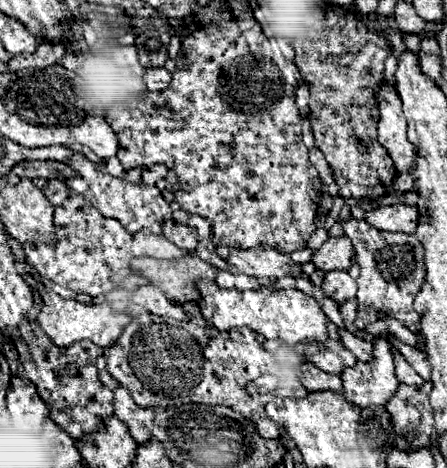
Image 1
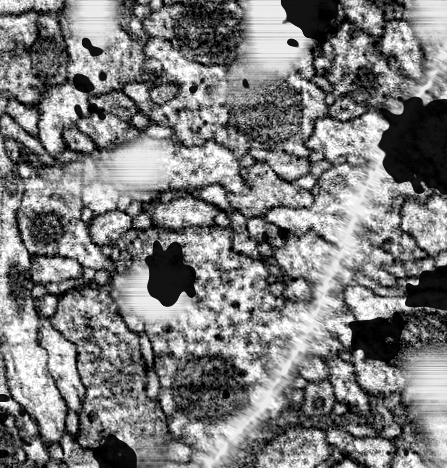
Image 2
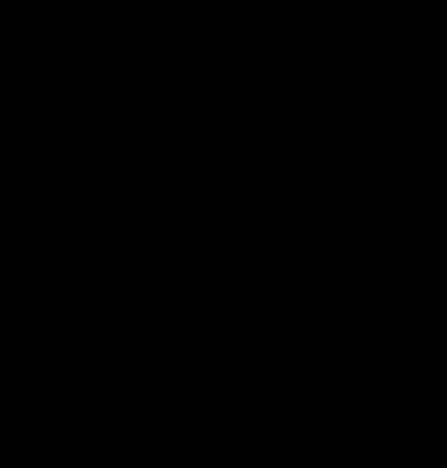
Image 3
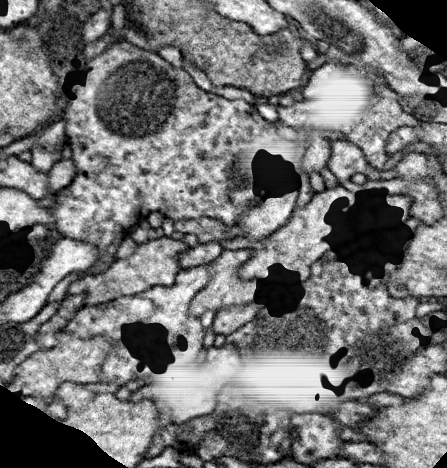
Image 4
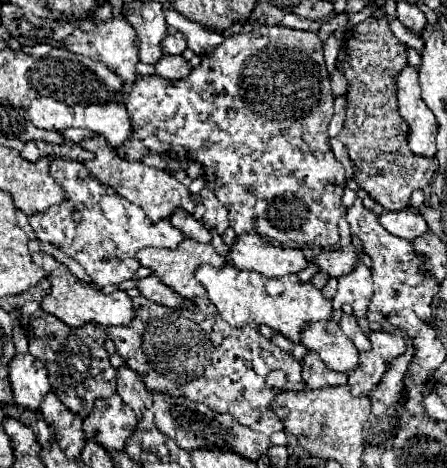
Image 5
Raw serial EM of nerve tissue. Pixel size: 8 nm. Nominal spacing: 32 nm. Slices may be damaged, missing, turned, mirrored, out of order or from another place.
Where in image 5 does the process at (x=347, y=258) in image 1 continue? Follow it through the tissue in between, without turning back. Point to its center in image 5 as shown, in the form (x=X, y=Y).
(x=336, y=264)

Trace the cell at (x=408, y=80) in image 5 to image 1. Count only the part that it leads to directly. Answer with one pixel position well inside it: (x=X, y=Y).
(x=393, y=128)

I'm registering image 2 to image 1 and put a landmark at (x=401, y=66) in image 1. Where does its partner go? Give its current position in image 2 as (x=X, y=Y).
(x=59, y=422)

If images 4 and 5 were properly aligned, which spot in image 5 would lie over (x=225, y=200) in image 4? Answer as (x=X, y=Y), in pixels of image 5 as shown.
(x=252, y=215)

